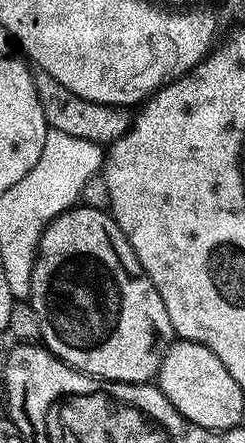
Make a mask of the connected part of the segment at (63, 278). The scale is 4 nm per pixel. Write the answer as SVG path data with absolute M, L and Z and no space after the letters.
M75 206L61 212L42 231L38 252L32 266L32 290L29 304L36 310L40 322L41 343L60 357L69 368L97 376L99 380L115 380L125 384L144 384L158 374L162 355L175 339L174 327L168 318L164 298L152 286L152 278L140 266L140 258L132 250L124 230L109 211Z

